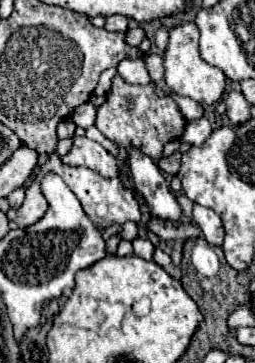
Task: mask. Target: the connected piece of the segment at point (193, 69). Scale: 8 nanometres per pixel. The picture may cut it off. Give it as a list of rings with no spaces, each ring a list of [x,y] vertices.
[[[182,23],[176,25],[170,31],[170,41],[168,41],[168,49],[164,53],[164,67],[166,67],[166,75],[164,81],[168,85],[170,91],[178,93],[178,95],[186,95],[194,101],[198,101],[200,105],[214,105],[222,99],[222,93],[226,89],[226,75],[214,67],[208,65],[198,51],[198,27],[194,23]]]

